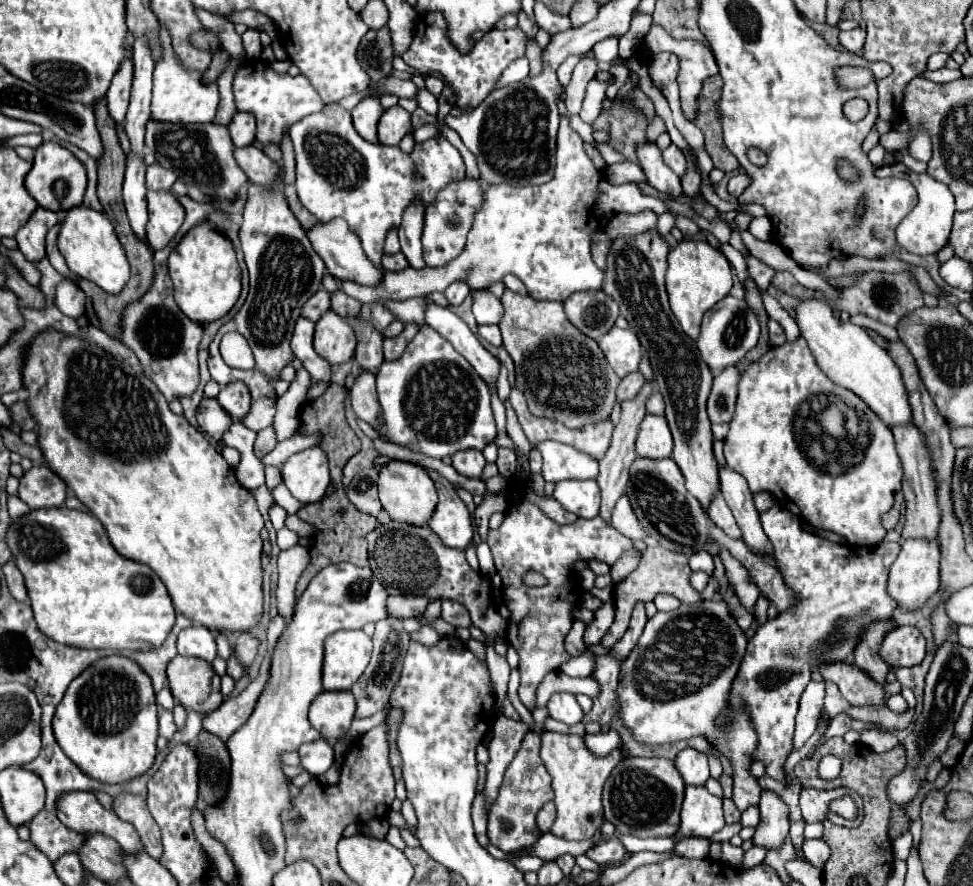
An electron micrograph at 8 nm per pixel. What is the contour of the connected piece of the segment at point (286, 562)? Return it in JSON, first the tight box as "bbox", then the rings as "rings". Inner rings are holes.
{"bbox":[278,546,310,620],"rings":[[[292,546],[288,550],[282,550],[278,556],[278,612],[290,620],[294,604],[296,604],[296,582],[300,578],[300,574],[304,572],[304,568],[310,564],[310,548],[306,546]]]}

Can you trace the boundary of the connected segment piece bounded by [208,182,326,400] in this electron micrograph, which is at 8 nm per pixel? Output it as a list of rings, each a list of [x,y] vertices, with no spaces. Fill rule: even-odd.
[[[280,182],[274,190],[258,188],[256,184],[248,190],[248,200],[244,206],[244,222],[240,226],[240,242],[244,260],[250,272],[250,292],[244,306],[238,314],[226,322],[209,346],[208,369],[211,378],[220,387],[232,380],[242,380],[252,394],[252,400],[262,396],[276,396],[274,384],[280,380],[280,372],[294,360],[294,352],[290,348],[290,336],[300,316],[300,308],[306,304],[308,296],[312,296],[320,288],[320,280],[326,272],[322,258],[314,252],[306,232],[294,218],[284,198],[284,182]],[[226,332],[240,332],[246,336],[254,358],[256,368],[252,370],[234,370],[230,368],[218,350],[218,344]]]

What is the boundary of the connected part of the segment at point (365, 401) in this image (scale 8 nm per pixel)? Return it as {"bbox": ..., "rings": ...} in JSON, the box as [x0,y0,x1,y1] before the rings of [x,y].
{"bbox":[350,370,382,428],"rings":[[[362,370],[350,389],[350,396],[356,416],[360,416],[372,428],[378,428],[380,426],[378,414],[382,412],[382,408],[378,406],[375,375],[372,372]]]}

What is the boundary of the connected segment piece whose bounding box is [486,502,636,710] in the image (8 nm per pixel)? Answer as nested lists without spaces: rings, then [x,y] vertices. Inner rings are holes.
[[[518,502],[516,506],[512,506],[512,510],[506,512],[506,518],[504,518],[502,526],[498,530],[488,532],[486,542],[492,550],[496,572],[502,576],[502,596],[504,596],[506,608],[510,610],[506,640],[520,656],[520,668],[518,668],[520,670],[520,690],[518,690],[518,696],[528,710],[536,710],[536,688],[538,688],[538,684],[544,680],[544,676],[548,672],[560,670],[560,666],[572,658],[566,652],[566,646],[564,646],[564,638],[574,624],[574,614],[572,612],[574,612],[576,604],[580,604],[580,588],[576,586],[578,580],[576,580],[576,574],[574,574],[572,566],[579,560],[600,560],[612,566],[622,554],[626,554],[630,550],[636,550],[636,548],[634,548],[630,538],[626,538],[624,534],[620,534],[618,530],[614,530],[612,526],[602,522],[600,518],[592,518],[592,520],[578,518],[570,526],[560,526],[560,524],[552,522],[548,516],[544,516],[542,510],[534,504],[530,504],[530,502]],[[526,570],[538,570],[542,576],[546,576],[546,580],[548,580],[546,586],[540,586],[540,588],[526,586],[522,582],[522,574]]]

